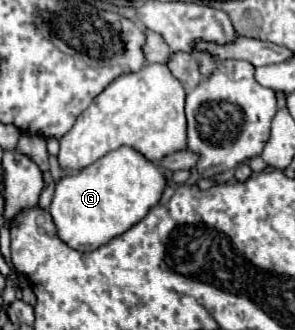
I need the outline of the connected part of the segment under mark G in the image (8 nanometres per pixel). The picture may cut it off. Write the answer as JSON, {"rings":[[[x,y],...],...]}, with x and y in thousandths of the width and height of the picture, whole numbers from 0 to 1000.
{"rings":[[[400,445],[373,464],[359,464],[353,476],[339,476],[305,506],[197,548],[190,579],[183,579],[183,603],[169,621],[169,652],[176,652],[183,682],[197,694],[197,718],[224,742],[237,742],[258,761],[319,761],[339,742],[366,736],[373,724],[400,718],[407,706],[434,700],[475,664],[488,664],[495,645],[508,639],[508,627],[522,627],[542,609],[556,573],[563,573],[563,536],[536,500],[522,500],[515,488],[481,476],[447,445]]]}

